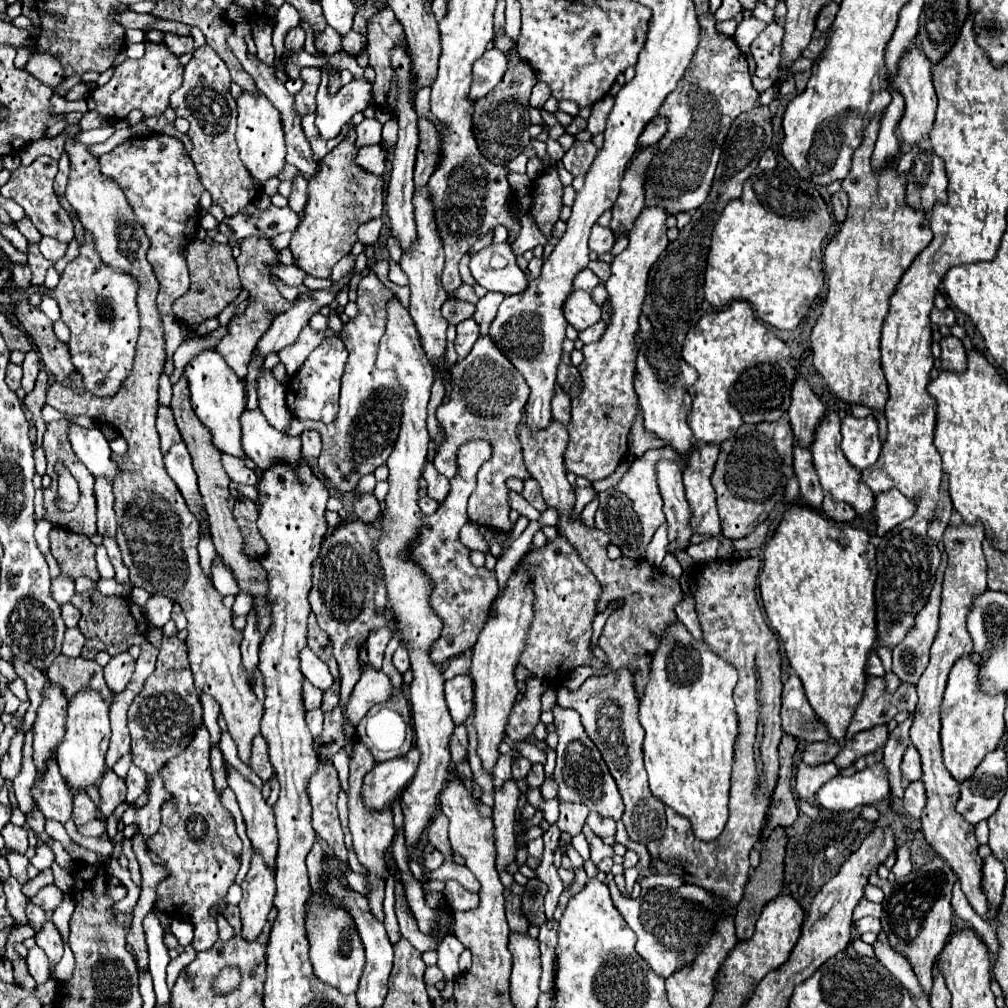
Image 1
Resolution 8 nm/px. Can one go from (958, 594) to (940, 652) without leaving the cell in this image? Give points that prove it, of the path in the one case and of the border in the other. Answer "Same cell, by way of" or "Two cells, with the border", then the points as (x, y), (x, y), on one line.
Same cell, by way of (943, 642)

